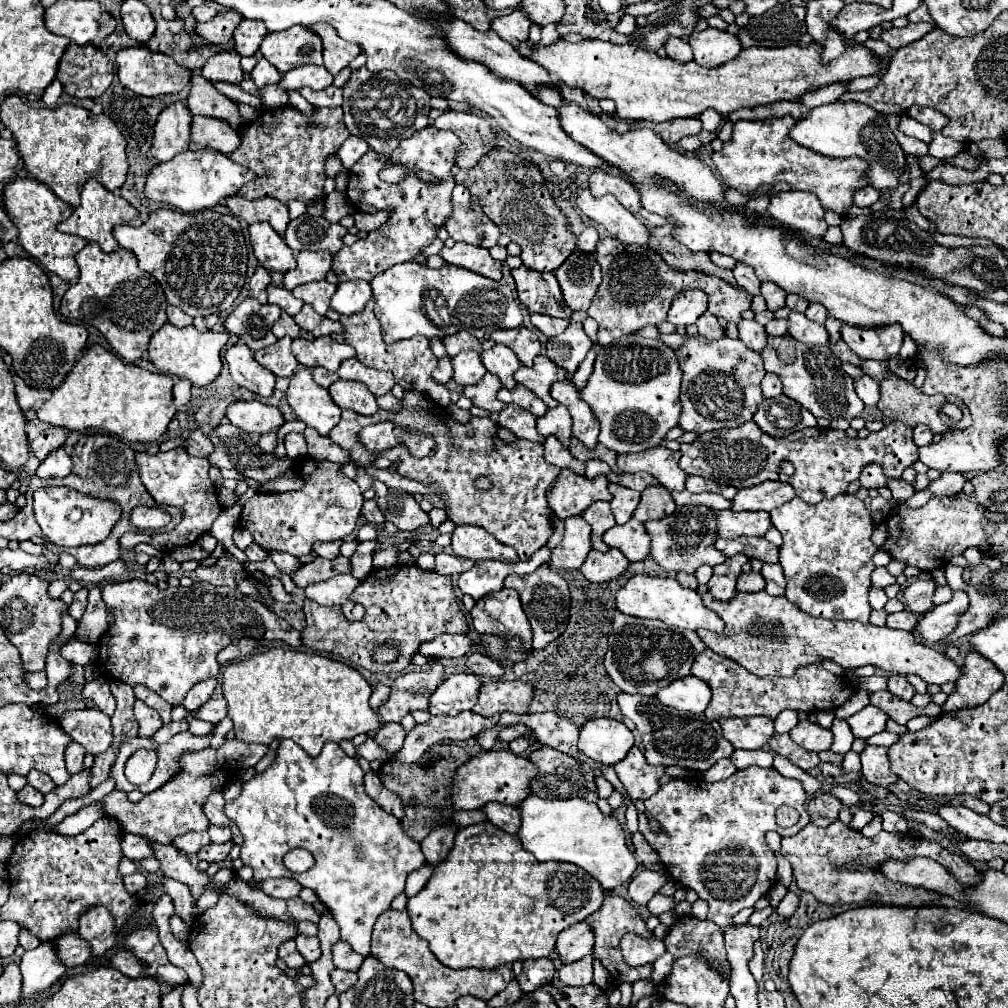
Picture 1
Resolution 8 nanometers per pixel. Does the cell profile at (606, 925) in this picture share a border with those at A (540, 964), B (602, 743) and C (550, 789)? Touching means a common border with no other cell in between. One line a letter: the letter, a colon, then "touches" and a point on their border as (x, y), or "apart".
A: apart
B: apart
C: apart

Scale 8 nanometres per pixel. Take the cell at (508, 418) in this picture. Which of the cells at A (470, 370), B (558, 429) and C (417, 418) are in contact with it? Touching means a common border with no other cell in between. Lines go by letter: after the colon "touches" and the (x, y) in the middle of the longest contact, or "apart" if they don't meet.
A: apart
B: touches (537, 430)
C: touches (529, 440)

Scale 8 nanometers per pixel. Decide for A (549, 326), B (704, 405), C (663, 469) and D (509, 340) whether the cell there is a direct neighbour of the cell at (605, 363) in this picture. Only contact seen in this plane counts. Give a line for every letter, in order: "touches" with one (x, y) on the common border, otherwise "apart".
A: apart
B: touches (680, 387)
C: touches (640, 451)
D: apart

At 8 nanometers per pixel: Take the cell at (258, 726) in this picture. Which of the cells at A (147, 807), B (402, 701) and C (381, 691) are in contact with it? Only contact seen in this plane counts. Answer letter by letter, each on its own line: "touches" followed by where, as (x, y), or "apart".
A: touches (252, 742)
B: touches (379, 716)
C: touches (369, 702)

